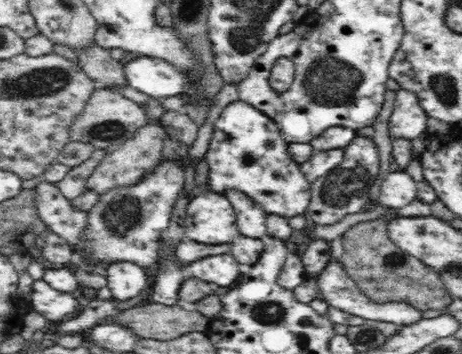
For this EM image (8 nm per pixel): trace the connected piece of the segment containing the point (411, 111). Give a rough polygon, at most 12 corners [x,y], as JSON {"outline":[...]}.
{"outline":[[396,91],[390,139],[412,140],[428,118],[415,92]]}

